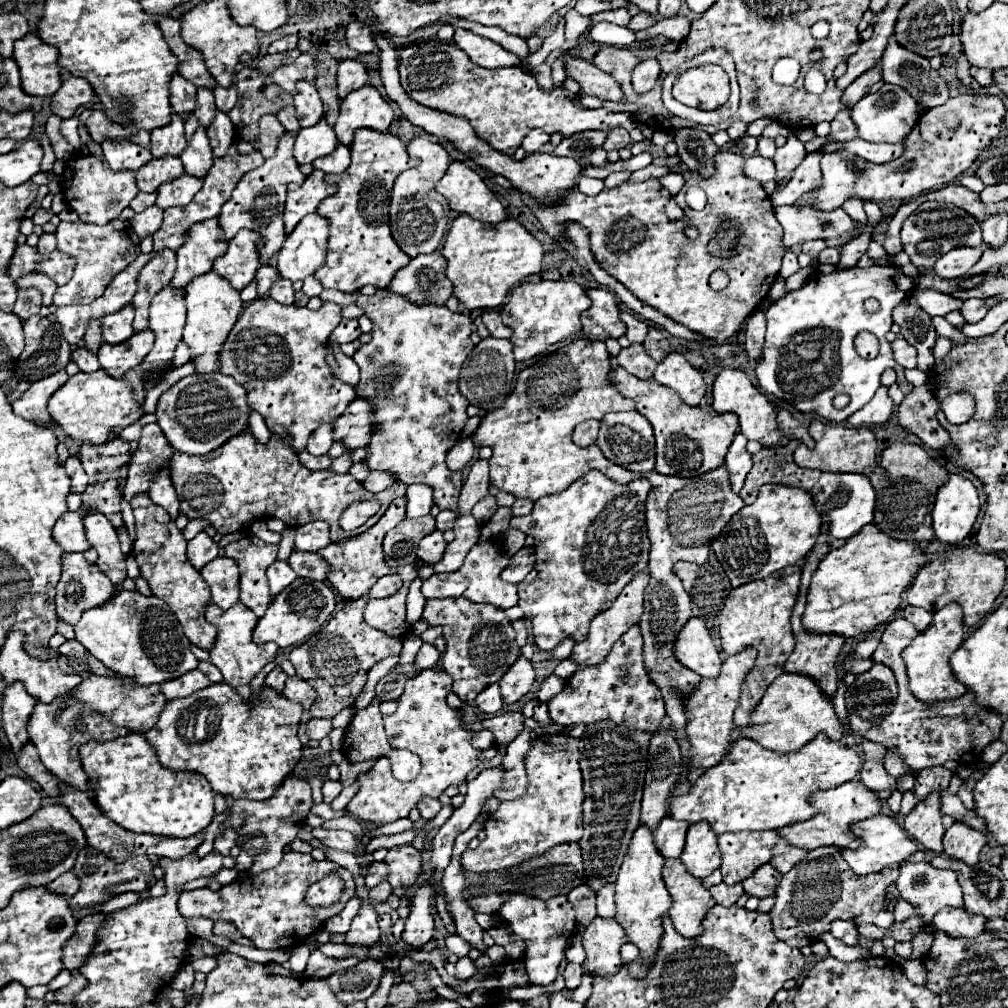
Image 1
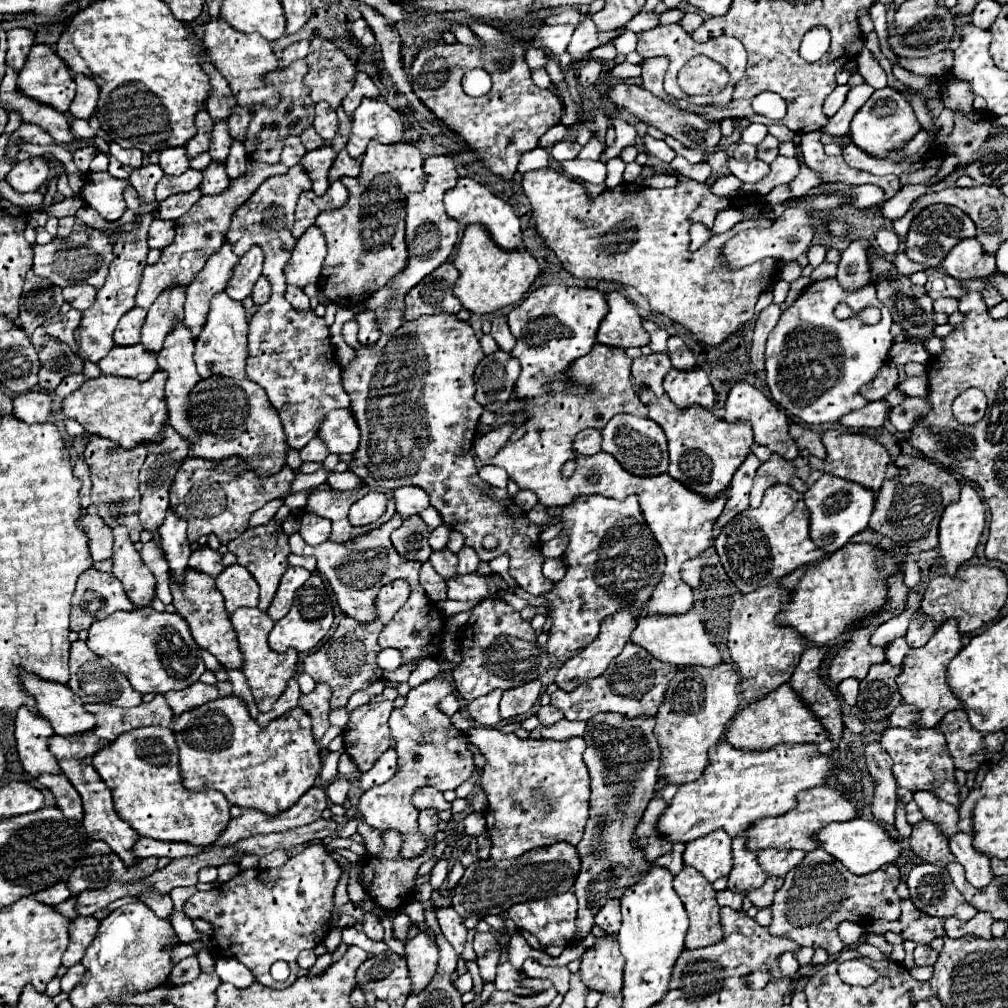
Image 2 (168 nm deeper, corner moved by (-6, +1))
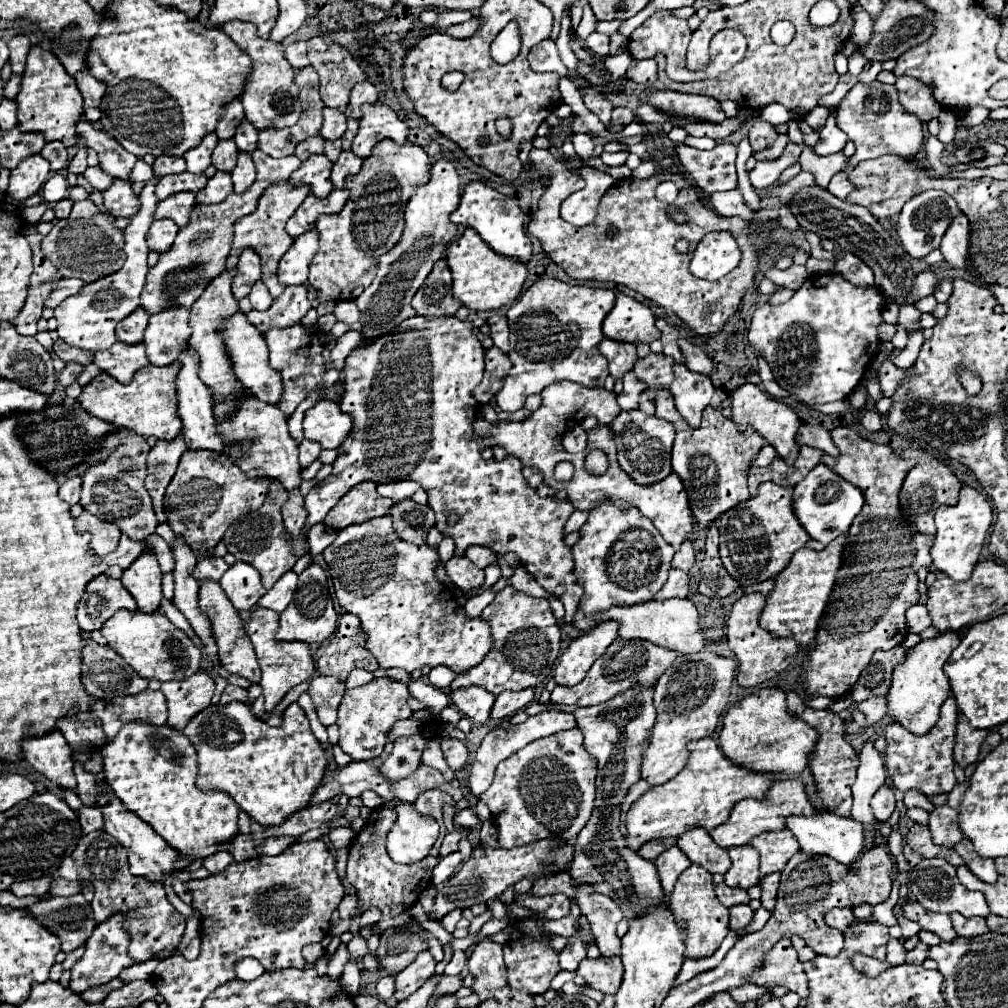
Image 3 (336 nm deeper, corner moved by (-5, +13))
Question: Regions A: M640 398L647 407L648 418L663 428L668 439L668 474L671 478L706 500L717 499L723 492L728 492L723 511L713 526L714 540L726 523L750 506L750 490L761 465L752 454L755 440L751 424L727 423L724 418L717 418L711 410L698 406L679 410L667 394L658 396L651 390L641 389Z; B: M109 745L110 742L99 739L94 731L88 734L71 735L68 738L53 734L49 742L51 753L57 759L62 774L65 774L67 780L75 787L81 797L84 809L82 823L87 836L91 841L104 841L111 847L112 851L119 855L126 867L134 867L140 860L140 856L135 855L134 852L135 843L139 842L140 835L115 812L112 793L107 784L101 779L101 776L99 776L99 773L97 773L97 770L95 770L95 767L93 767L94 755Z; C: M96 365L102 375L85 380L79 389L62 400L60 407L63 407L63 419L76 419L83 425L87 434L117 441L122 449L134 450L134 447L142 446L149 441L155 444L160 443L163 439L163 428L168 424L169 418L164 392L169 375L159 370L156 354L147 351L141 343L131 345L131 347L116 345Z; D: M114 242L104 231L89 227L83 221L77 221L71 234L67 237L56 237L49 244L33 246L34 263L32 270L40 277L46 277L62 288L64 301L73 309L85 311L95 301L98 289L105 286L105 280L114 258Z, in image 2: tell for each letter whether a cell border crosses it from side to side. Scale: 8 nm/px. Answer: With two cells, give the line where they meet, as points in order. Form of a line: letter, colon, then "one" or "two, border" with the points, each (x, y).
A: two, border (751, 454), (744, 459), (732, 475), (727, 487), (728, 491)
B: one
C: two, border (159, 370), (156, 370), (144, 380), (111, 374), (102, 375)
D: two, border (62, 288), (83, 281), (97, 289)

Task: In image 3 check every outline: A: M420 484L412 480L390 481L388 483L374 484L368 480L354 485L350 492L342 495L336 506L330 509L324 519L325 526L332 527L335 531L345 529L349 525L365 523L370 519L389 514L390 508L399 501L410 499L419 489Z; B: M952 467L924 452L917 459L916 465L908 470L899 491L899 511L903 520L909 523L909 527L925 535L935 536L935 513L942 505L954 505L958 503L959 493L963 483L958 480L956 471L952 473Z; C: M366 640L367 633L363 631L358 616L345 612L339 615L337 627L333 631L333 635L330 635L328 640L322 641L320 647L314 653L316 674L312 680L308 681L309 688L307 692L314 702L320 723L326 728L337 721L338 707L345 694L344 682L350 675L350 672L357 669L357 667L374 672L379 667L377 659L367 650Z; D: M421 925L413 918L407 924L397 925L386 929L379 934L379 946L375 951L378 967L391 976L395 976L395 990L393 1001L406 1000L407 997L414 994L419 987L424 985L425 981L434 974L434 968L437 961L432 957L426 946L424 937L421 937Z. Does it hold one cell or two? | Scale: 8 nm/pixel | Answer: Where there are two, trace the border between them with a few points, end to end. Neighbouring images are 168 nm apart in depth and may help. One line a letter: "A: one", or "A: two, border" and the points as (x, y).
A: two, border (377, 484), (376, 490), (394, 503)
B: one
C: two, border (316, 673), (332, 675), (343, 682)
D: two, border (426, 950), (422, 950), (395, 976)

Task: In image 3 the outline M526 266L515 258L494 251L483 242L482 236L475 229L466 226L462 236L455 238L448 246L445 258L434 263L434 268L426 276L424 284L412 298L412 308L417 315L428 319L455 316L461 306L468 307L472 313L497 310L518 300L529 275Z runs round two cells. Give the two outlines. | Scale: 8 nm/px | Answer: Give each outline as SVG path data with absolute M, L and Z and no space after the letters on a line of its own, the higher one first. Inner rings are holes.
M468 226L462 236L455 238L448 246L445 261L448 262L453 280L451 293L472 313L497 310L503 305L513 304L522 293L522 286L529 275L525 263L494 251L483 242L482 236L475 229Z
M445 258L438 259L430 274L426 276L424 284L412 298L411 304L416 314L428 319L455 316L462 302L455 299L454 294L451 293L452 284L448 262Z

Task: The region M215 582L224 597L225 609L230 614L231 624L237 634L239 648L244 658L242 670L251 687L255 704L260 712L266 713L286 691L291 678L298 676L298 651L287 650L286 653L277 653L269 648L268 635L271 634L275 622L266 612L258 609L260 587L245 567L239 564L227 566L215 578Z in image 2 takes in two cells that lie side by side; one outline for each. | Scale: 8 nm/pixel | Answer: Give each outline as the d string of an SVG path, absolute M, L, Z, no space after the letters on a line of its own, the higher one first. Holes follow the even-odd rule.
M239 564L227 566L215 582L224 597L227 613L232 614L241 607L258 608L260 587L245 567Z
M241 607L239 610L232 612L230 618L244 658L243 673L247 677L247 682L249 682L255 704L259 708L259 711L266 713L271 707L274 707L275 701L286 691L287 684L291 678L298 676L298 651L287 650L286 653L277 653L269 648L268 635L271 634L275 622L266 612L258 608Z

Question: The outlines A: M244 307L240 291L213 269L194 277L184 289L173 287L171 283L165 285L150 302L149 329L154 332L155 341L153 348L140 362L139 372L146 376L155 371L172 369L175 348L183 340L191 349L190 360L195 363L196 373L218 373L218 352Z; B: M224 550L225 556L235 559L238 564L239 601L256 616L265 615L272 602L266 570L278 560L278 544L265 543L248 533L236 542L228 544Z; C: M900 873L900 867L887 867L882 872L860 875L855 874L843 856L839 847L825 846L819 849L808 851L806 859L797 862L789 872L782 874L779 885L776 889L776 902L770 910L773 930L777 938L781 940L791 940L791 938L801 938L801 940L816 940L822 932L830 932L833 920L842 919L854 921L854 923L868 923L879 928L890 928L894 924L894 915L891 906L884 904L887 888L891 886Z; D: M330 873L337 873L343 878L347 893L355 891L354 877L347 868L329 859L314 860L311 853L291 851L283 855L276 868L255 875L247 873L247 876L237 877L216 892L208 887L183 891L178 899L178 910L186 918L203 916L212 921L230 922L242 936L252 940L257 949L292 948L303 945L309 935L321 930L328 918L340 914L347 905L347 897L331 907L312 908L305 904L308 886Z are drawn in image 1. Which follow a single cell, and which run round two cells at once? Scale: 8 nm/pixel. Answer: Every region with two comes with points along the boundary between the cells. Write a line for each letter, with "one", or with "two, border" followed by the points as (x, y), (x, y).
A: two, border (183, 289), (185, 321), (181, 333), (182, 339)
B: one
C: one
D: one

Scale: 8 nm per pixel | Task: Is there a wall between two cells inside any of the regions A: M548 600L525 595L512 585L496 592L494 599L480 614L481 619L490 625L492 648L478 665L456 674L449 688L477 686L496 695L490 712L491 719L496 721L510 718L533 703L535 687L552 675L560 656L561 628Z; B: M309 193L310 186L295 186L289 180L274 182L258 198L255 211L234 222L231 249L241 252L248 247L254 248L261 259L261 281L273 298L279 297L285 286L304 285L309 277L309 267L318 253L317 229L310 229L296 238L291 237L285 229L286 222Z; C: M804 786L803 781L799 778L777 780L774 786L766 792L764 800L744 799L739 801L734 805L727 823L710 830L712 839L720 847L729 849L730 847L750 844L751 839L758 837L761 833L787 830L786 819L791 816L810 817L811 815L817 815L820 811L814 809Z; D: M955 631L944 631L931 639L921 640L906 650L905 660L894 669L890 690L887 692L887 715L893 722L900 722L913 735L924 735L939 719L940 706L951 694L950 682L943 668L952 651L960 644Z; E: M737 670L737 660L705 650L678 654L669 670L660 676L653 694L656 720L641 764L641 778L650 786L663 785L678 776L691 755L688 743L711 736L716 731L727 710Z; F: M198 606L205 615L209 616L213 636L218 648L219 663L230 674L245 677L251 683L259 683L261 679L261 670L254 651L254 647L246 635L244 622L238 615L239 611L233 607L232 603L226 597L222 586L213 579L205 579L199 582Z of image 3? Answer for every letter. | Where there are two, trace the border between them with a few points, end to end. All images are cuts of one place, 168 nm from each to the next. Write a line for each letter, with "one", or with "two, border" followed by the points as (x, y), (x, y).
A: two, border (534, 687), (527, 686), (520, 690), (503, 690), (496, 696)
B: two, border (294, 238), (279, 258), (276, 269), (277, 279), (285, 285)
C: one
D: one
E: one
F: one

